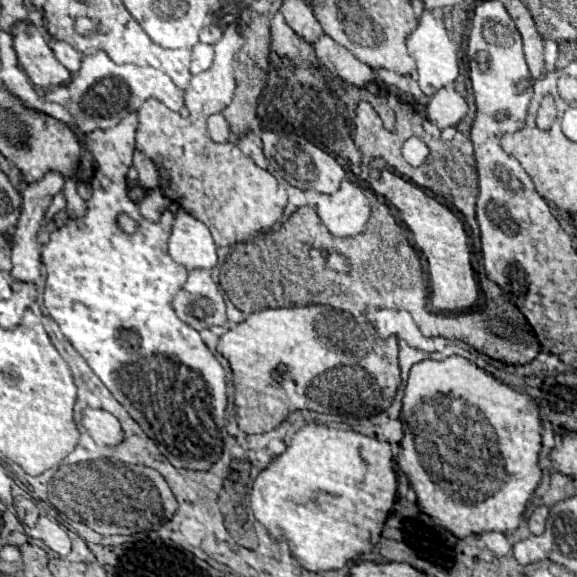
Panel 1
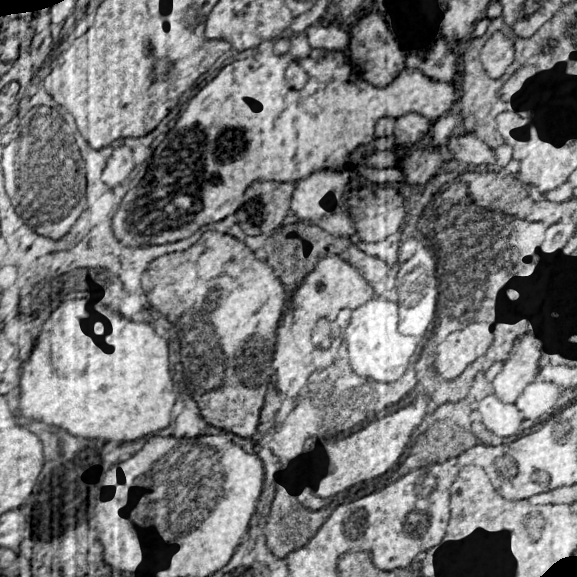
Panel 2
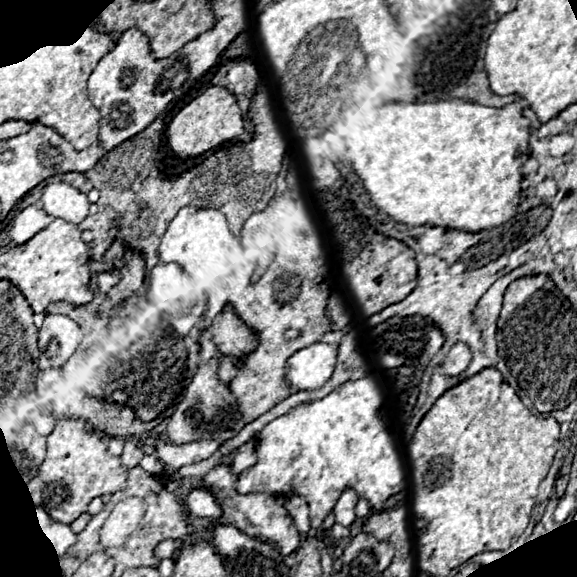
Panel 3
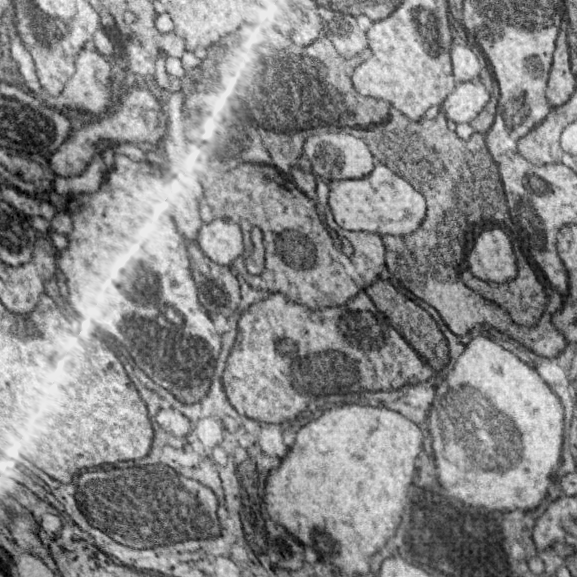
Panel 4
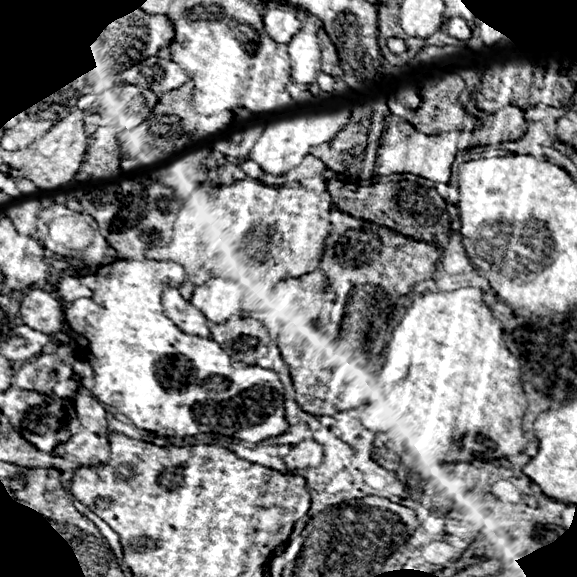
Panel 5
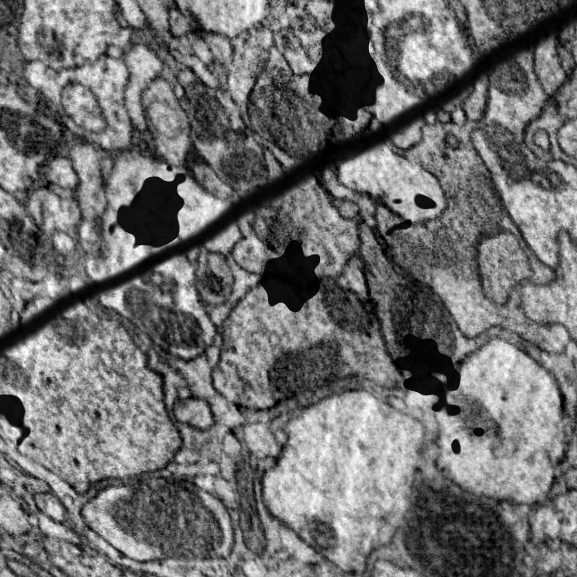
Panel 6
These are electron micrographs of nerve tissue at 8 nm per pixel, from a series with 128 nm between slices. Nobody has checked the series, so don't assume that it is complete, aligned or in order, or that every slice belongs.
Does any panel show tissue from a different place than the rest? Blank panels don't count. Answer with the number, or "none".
none

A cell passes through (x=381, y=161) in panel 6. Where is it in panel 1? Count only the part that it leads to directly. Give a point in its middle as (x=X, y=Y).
(x=345, y=214)

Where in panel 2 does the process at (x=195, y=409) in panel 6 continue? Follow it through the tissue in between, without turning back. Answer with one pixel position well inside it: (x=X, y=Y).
(x=120, y=165)

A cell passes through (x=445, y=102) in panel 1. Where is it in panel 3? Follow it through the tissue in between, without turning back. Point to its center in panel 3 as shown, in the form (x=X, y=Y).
(x=64, y=200)

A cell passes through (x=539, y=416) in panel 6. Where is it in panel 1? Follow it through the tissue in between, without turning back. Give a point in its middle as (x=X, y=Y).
(x=472, y=447)

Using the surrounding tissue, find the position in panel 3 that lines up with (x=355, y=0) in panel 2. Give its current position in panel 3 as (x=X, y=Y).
(x=307, y=574)

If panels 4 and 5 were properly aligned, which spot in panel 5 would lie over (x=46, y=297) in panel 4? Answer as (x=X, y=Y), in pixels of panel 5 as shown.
(x=112, y=444)

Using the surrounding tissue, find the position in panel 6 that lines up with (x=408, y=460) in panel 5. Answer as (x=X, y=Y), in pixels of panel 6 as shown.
(x=255, y=491)

